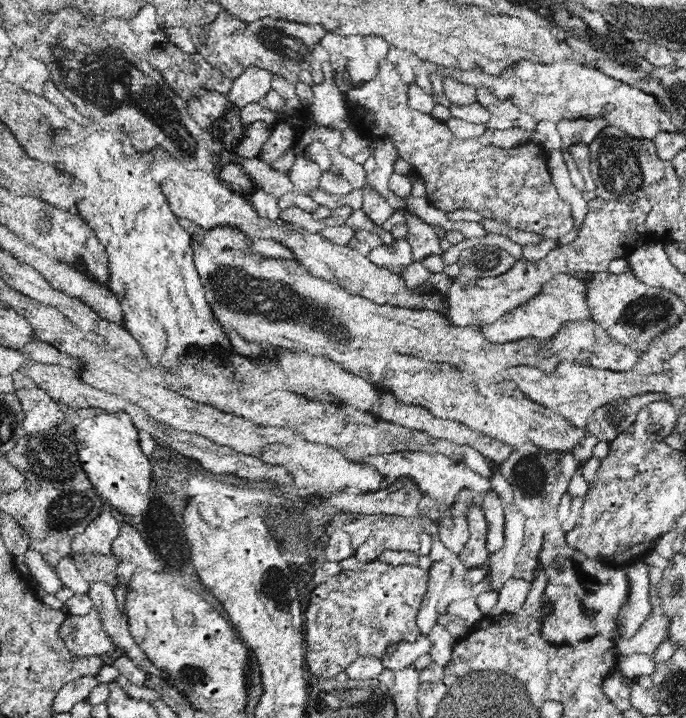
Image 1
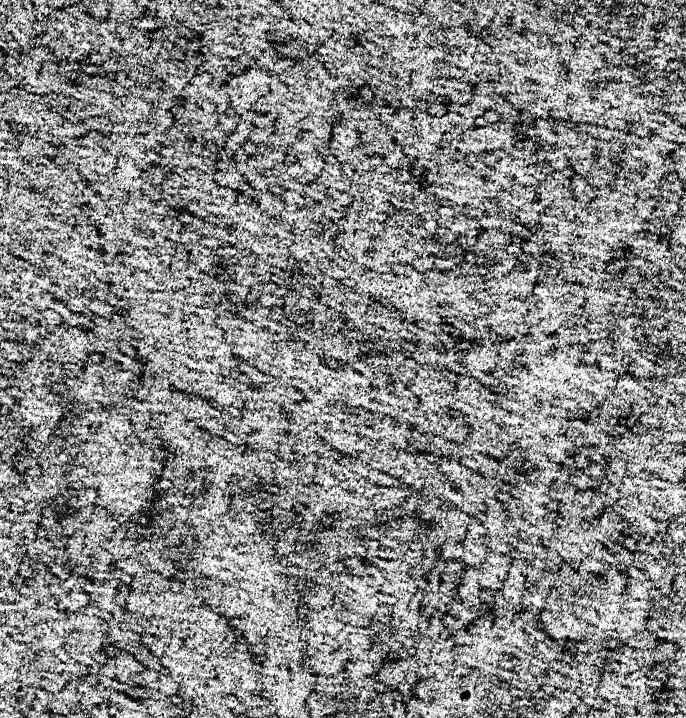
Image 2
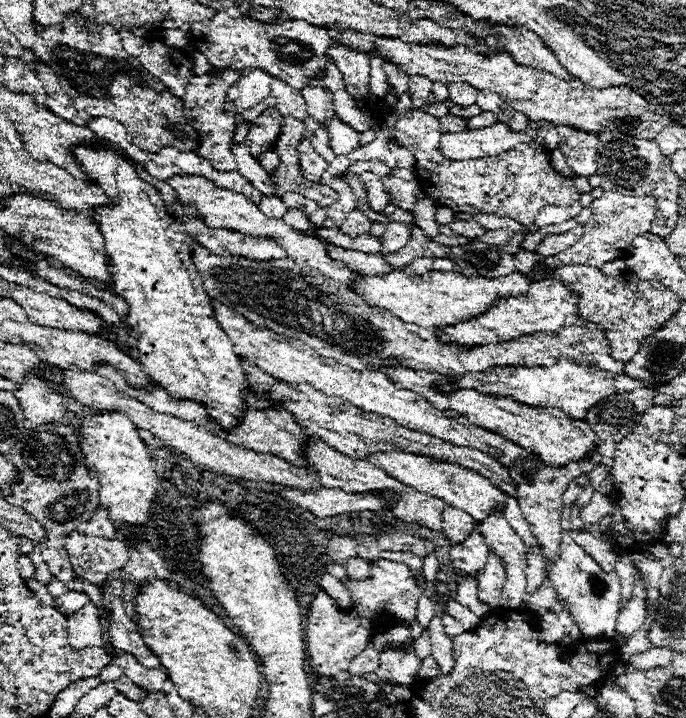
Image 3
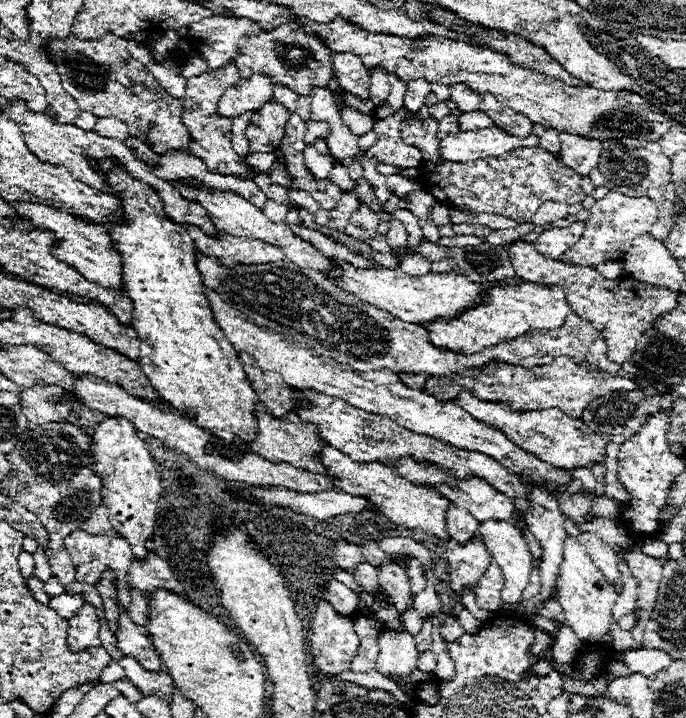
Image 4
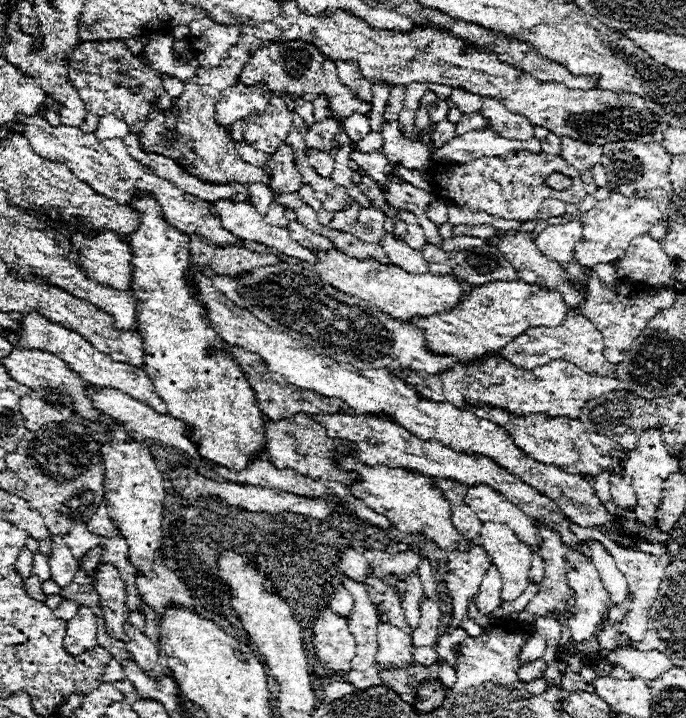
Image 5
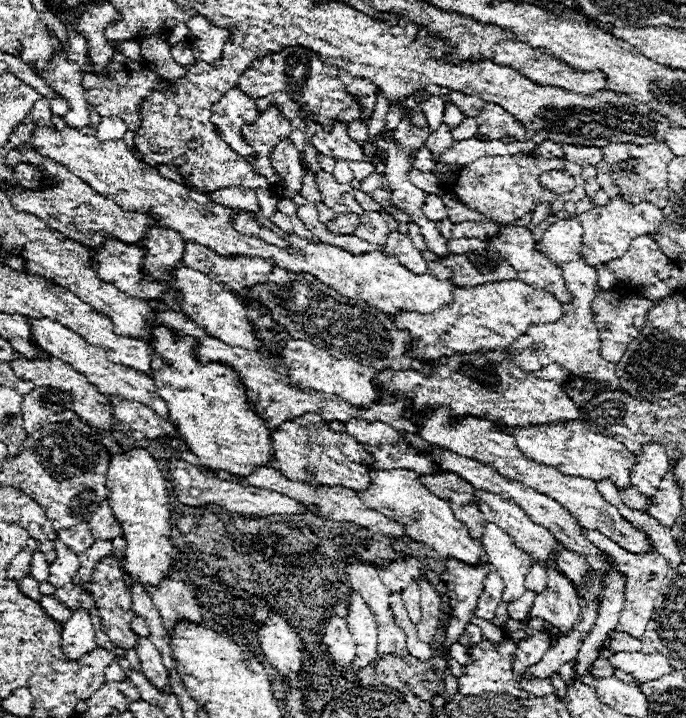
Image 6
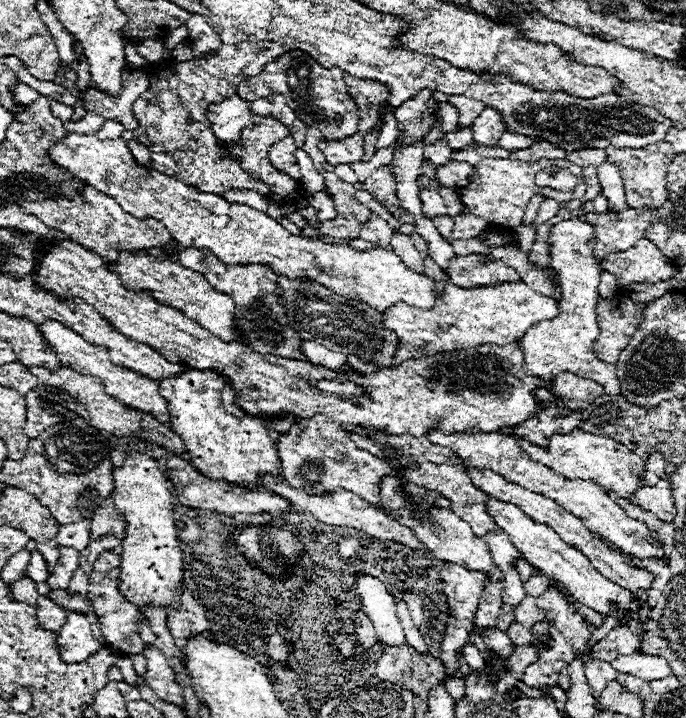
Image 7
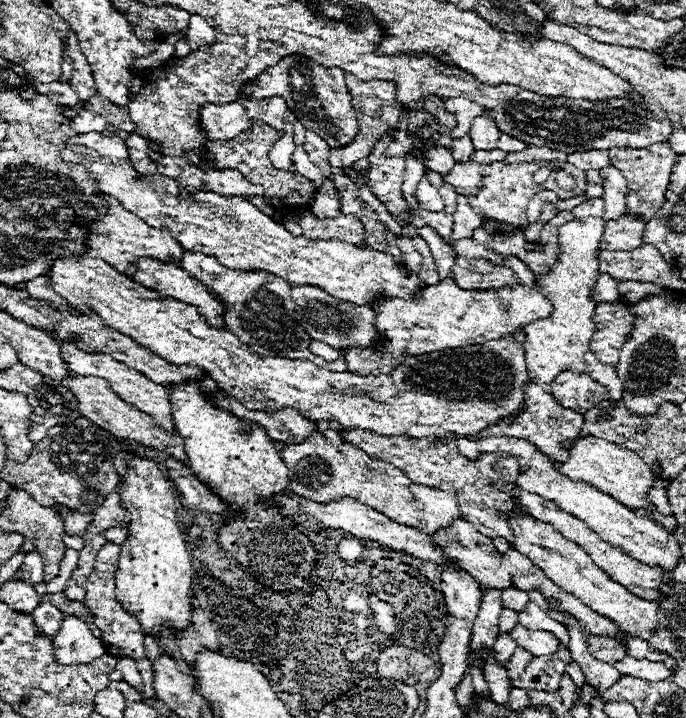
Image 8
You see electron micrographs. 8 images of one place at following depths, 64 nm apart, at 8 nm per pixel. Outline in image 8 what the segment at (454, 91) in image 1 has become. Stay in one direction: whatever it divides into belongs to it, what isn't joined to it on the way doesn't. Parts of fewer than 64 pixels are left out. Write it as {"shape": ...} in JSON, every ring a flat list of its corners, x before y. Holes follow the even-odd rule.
{"shape":[[450,98,444,102,444,108,456,116,456,128,450,134,452,138,460,138,460,136,468,134,472,120,484,112,484,108,480,104,464,100,464,98]]}

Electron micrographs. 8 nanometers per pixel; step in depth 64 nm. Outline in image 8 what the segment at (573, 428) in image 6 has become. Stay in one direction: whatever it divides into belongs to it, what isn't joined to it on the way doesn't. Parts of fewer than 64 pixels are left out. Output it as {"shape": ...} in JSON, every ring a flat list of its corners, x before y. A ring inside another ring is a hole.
{"shape":[[580,436,578,440,572,442,570,450,568,450,568,460,566,462,554,462,556,470,560,470,560,474,578,480,578,482,588,482,592,486,596,486,598,490,602,490,604,494,610,494,612,498,616,498,618,502,622,502,628,508,648,508,650,504,646,500,646,490,654,486,656,478,650,470,650,466,632,450,624,450,624,446,606,442,602,438,594,438,594,436]]}

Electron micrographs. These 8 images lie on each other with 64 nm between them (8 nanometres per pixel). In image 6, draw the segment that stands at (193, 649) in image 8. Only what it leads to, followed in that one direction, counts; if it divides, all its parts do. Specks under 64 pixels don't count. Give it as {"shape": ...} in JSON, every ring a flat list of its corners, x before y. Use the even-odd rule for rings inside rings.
{"shape":[[170,576,162,580,160,586,144,586,144,590,150,594,156,610,160,612,164,626,172,630,172,626,180,618,188,618,192,622,202,622,200,608,196,604,196,598,186,588,184,582,178,582]]}

